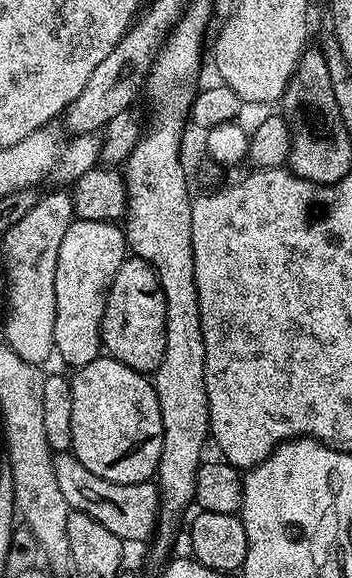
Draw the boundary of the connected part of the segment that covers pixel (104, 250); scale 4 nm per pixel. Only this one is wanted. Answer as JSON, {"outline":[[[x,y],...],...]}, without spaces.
{"outline":[[[75,218],[64,235],[56,262],[54,350],[70,369],[99,359],[106,292],[127,257],[126,233],[117,222]]]}

